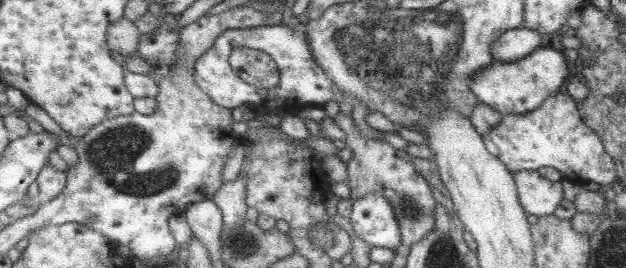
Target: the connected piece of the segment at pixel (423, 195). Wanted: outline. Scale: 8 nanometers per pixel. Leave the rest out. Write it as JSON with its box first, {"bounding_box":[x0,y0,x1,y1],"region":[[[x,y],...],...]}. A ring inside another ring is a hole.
{"bounding_box":[332,112,437,248],"region":[[[341,112],[332,120],[344,130],[346,147],[353,152],[353,157],[348,162],[352,200],[364,199],[372,194],[387,196],[392,208],[395,208],[395,215],[398,216],[400,230],[403,233],[403,244],[410,248],[436,230],[437,200],[434,198],[432,185],[428,184],[424,176],[420,176],[420,172],[412,162],[413,156],[408,150],[394,148],[387,141],[362,137],[352,117],[343,115]]]}

